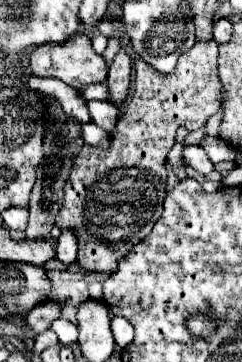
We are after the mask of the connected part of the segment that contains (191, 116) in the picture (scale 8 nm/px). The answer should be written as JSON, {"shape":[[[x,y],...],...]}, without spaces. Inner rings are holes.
{"shape":[[[196,42],[190,52],[182,54],[172,74],[160,74],[150,68],[144,60],[134,60],[134,100],[126,104],[126,112],[116,124],[116,136],[110,140],[112,148],[102,150],[96,146],[84,146],[70,170],[70,178],[64,188],[64,204],[56,216],[56,224],[62,230],[74,230],[78,236],[78,266],[88,272],[112,274],[118,270],[118,260],[124,258],[132,244],[144,240],[154,222],[162,214],[162,204],[166,196],[166,154],[172,150],[176,140],[176,130],[180,126],[202,128],[212,114],[220,110],[222,82],[218,76],[218,44]]]}

